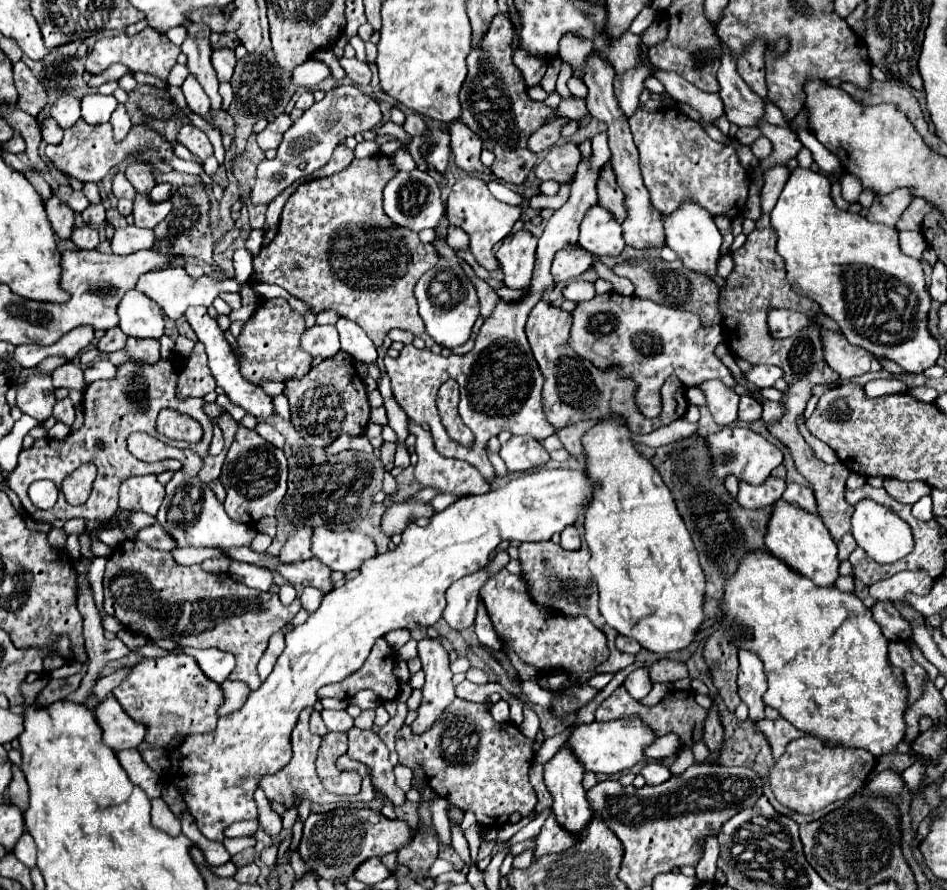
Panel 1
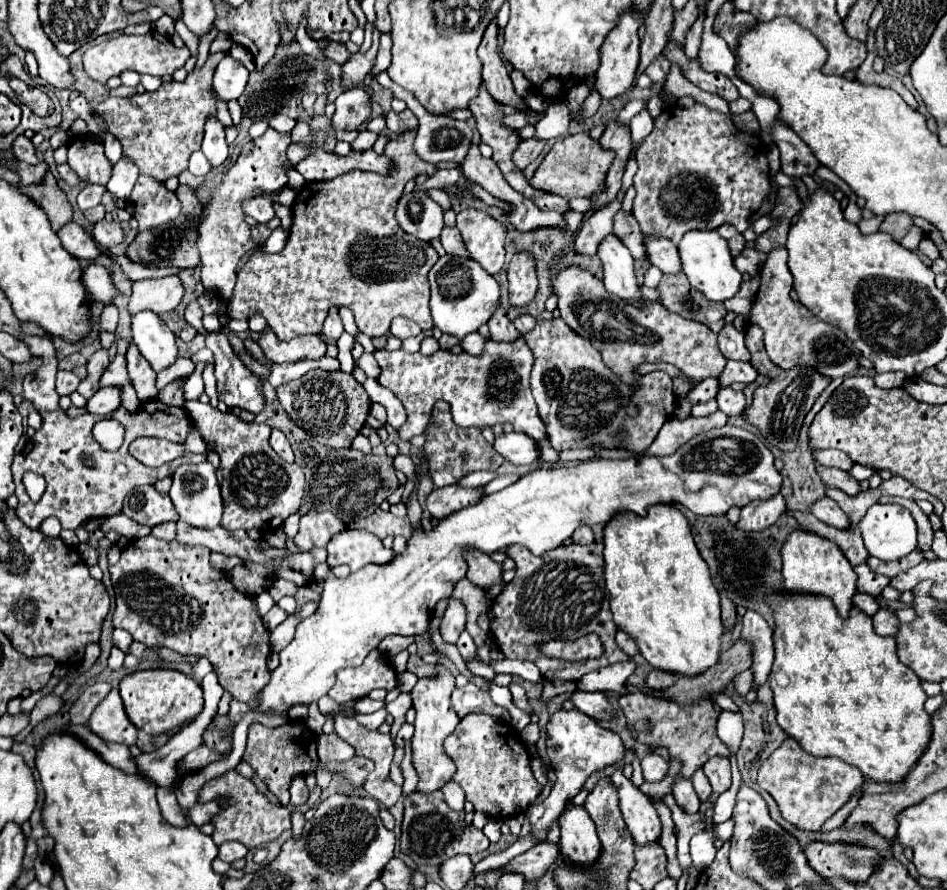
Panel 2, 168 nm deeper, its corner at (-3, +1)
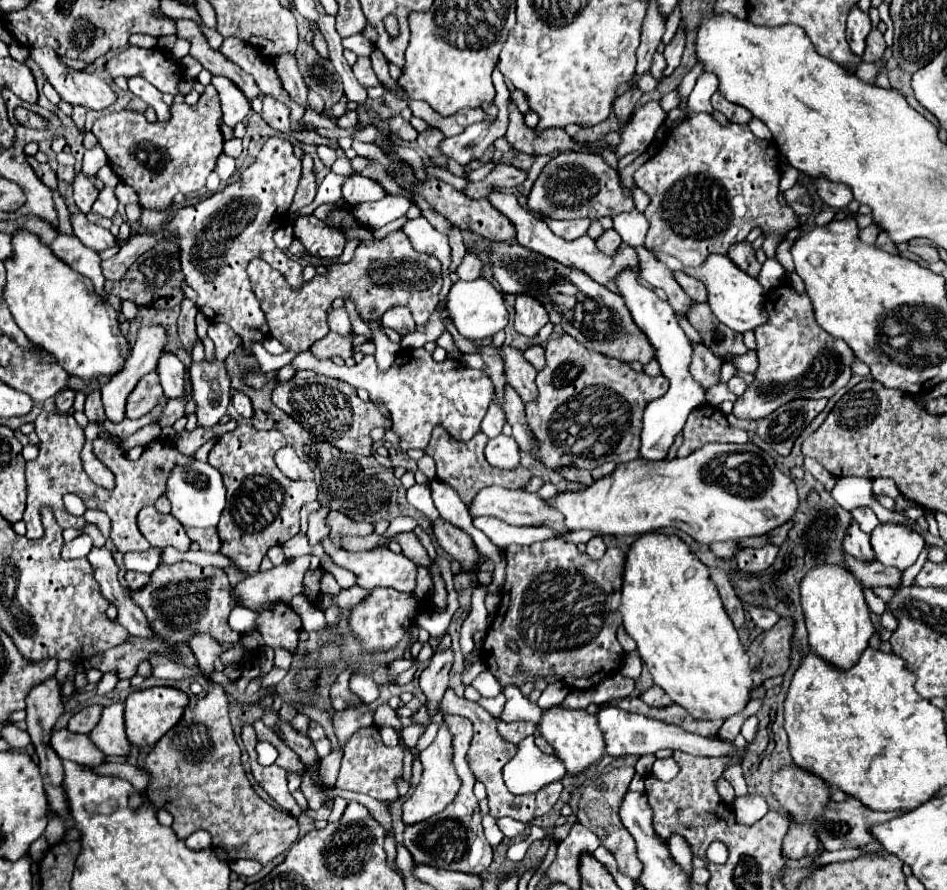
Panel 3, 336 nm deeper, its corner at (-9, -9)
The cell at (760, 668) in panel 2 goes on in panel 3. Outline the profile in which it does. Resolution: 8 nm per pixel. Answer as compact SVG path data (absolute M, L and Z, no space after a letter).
M751 608L749 610L751 614L751 620L755 622L755 626L763 628L763 630L769 630L775 626L775 622L779 620L779 616L773 612L773 610L761 610L761 608Z

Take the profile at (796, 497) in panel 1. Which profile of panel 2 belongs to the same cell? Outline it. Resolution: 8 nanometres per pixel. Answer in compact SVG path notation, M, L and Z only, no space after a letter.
M823 498L823 500L815 502L813 508L811 508L811 512L813 512L815 518L819 518L821 522L825 522L829 526L835 526L839 530L847 530L849 528L847 514L831 498Z

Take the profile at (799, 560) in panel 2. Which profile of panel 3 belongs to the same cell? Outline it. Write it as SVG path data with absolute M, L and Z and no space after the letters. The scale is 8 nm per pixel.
M817 564L801 580L801 608L809 632L809 646L823 660L839 668L849 668L867 648L875 628L869 618L869 606L863 598L863 586L855 576L837 564Z

